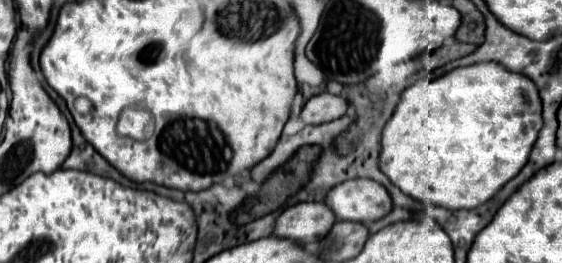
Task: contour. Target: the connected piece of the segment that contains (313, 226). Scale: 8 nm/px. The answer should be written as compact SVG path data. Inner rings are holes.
M298 203L280 213L272 235L298 245L314 243L328 233L334 219L334 213L324 203Z

